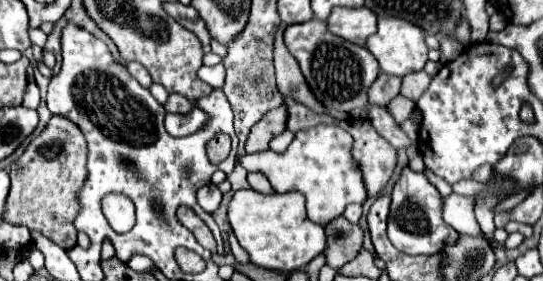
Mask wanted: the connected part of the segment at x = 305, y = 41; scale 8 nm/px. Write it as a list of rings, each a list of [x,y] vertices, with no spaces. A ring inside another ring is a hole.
[[[311,19],[311,21],[299,23],[299,25],[289,25],[285,29],[285,45],[287,45],[289,53],[297,59],[307,85],[311,87],[311,91],[319,99],[319,103],[323,103],[323,107],[333,109],[333,111],[343,111],[343,113],[363,107],[369,111],[369,119],[375,121],[377,133],[383,135],[395,149],[407,149],[411,145],[411,139],[399,129],[399,125],[393,121],[389,111],[385,107],[369,103],[367,91],[379,75],[379,65],[365,47],[349,43],[341,37],[335,37],[327,29],[327,23],[319,21],[319,19]]]

